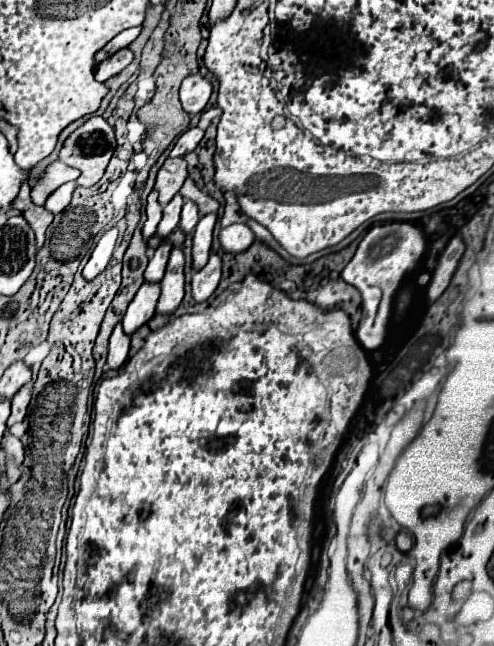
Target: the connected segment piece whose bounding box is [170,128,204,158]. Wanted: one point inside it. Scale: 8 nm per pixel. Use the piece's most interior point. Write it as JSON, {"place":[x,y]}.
{"place":[191,138]}

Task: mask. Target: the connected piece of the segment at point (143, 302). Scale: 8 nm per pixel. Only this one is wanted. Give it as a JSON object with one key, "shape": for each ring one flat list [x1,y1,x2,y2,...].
{"shape":[[142,284,140,290,136,292,134,300,130,302,124,318,122,318,122,328,128,336,132,336,140,326,144,326,152,316,154,308,160,296,160,284]]}

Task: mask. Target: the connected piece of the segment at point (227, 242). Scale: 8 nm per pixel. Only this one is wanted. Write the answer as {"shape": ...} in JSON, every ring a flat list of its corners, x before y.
{"shape":[[234,224,220,232,220,246,228,254,240,254,240,252,248,250,248,246,252,246,252,242,254,242,254,234,244,224]]}

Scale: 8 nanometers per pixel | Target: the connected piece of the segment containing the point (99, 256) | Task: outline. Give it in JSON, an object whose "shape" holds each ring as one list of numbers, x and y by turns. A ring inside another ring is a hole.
{"shape":[[110,228,110,230,104,232,104,236,100,238,98,246,94,248,88,264,82,270,82,276,86,280,94,280,108,266,108,260,112,256,112,250,114,250,114,244,116,244,116,238,118,238,118,230,116,228]]}

